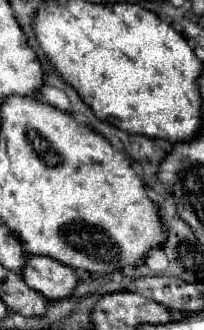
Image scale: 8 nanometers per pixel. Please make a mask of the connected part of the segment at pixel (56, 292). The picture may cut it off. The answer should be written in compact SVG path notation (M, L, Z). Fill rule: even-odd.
M31 255L23 269L25 283L49 301L69 299L79 283L77 273L51 257Z

